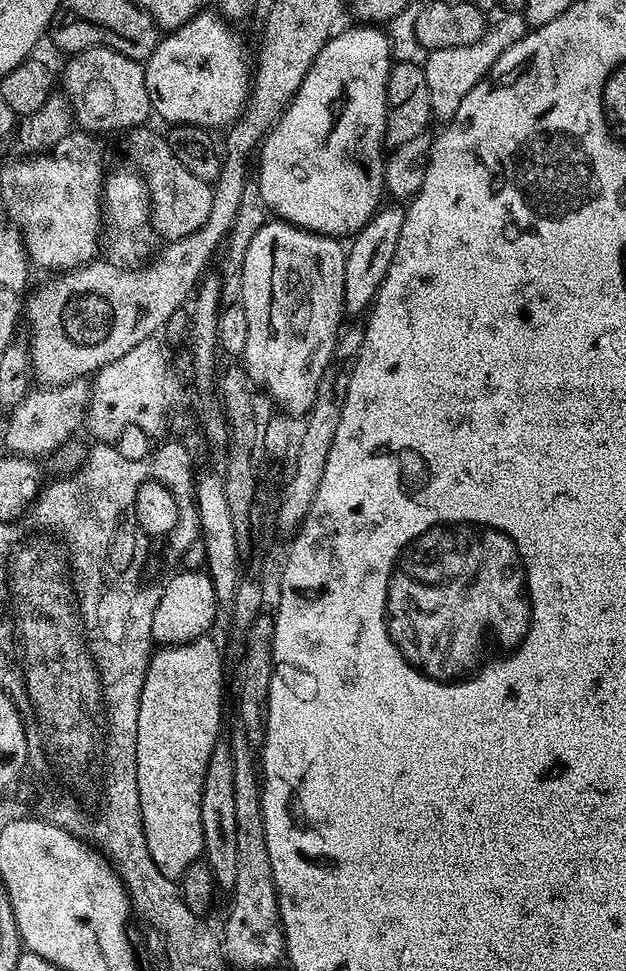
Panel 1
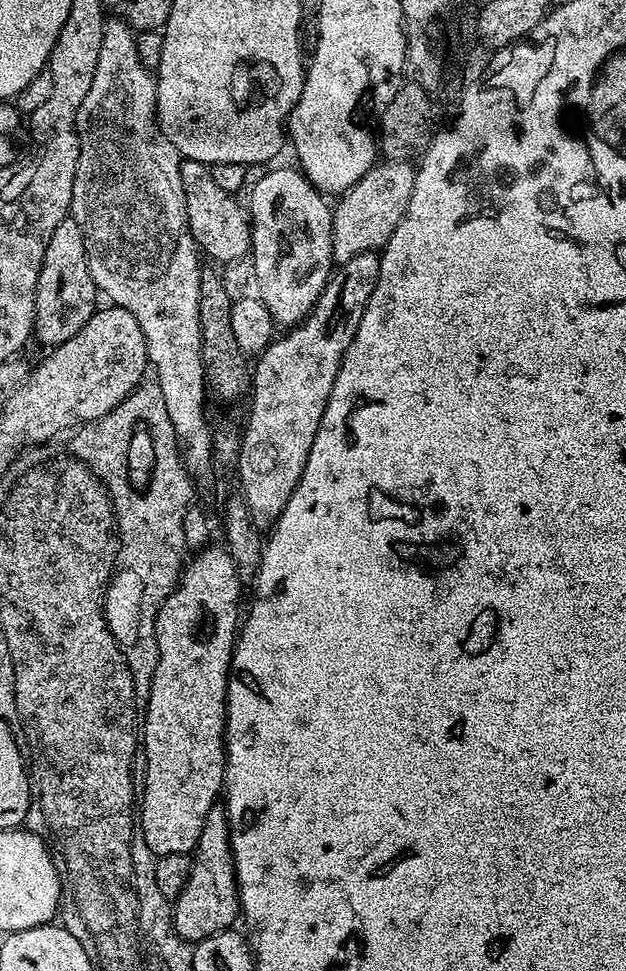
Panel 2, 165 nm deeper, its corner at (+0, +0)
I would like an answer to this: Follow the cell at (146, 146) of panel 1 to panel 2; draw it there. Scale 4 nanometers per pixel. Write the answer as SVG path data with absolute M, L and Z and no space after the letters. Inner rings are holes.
M181 159L180 173L190 234L196 240L197 249L207 259L209 256L212 260L221 260L220 264L224 266L243 261L252 247L252 225L245 205L241 201L239 204L233 193L222 190L222 186L214 182L209 165L197 160Z

